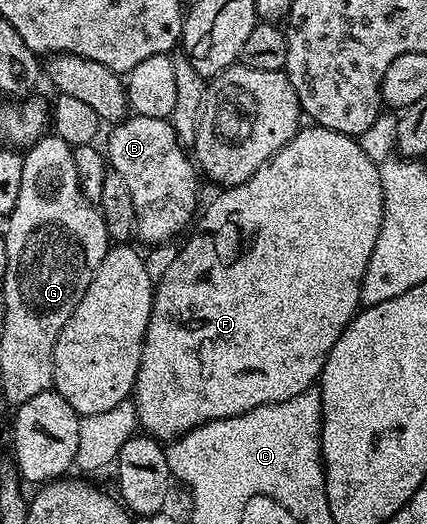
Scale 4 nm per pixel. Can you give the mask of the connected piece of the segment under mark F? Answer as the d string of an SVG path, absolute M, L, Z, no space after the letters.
M299 127L297 134L270 161L260 166L260 170L256 170L252 178L248 178L243 184L237 184L235 188L219 191L219 196L207 206L206 213L202 212L197 217L198 229L171 258L170 265L162 272L162 277L157 277L154 286L154 309L148 322L140 370L136 374L132 393L132 412L133 415L134 412L138 415L138 420L142 423L141 431L159 442L177 440L179 436L191 432L193 428L199 428L202 424L239 416L248 410L256 410L256 406L279 404L315 387L324 370L324 362L328 362L328 354L332 354L332 346L336 346L336 338L340 338L342 331L360 311L362 279L368 270L372 250L376 250L376 238L382 225L382 179L378 173L378 165L372 158L368 158L368 154L364 154L361 143L355 137L327 128L309 127Z

